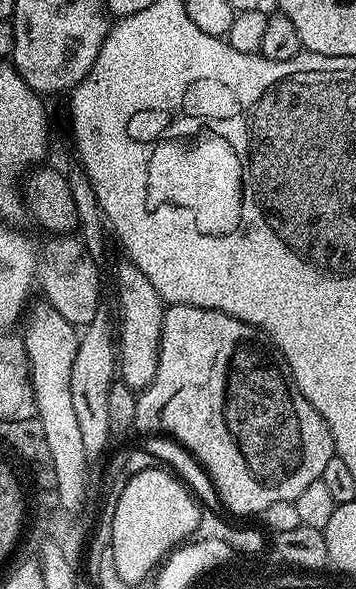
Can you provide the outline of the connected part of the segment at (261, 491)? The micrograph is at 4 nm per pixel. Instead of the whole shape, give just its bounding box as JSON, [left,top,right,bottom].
[135,304,336,517]

